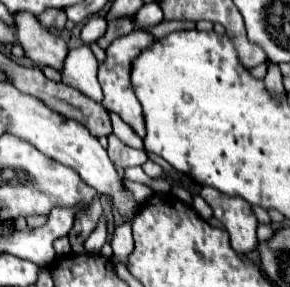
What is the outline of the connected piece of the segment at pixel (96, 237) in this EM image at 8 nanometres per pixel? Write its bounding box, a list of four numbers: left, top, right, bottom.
[86,216,106,252]

